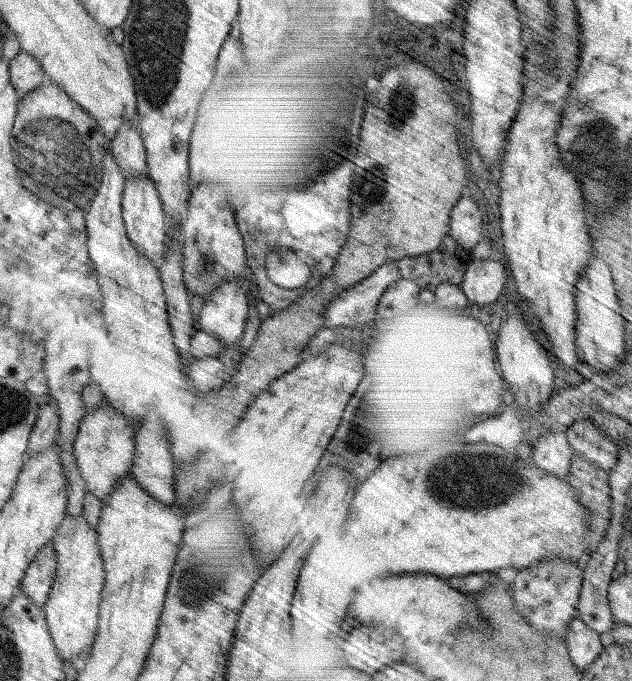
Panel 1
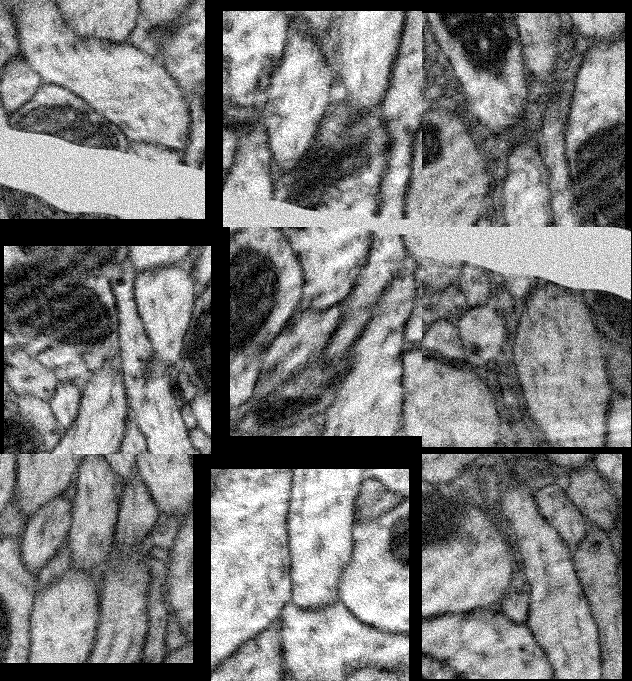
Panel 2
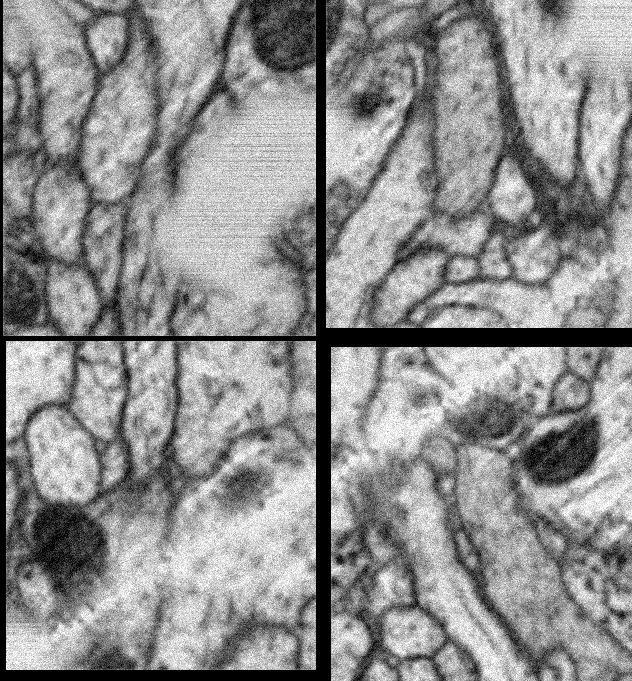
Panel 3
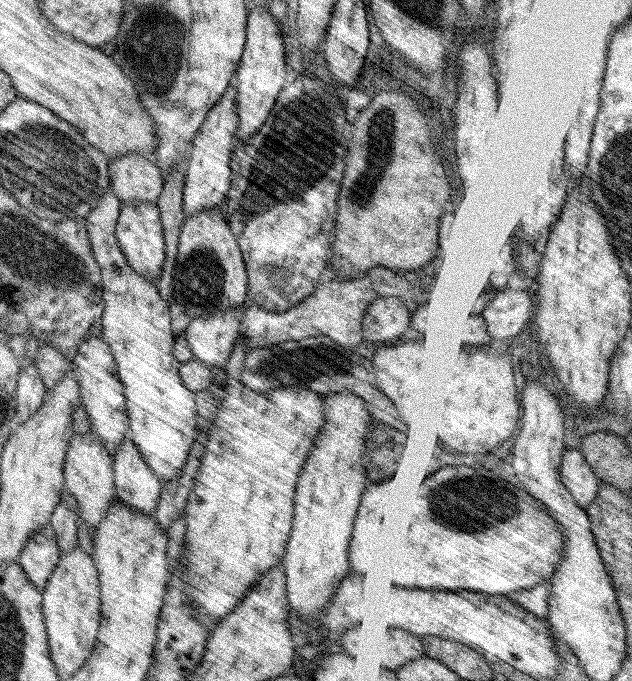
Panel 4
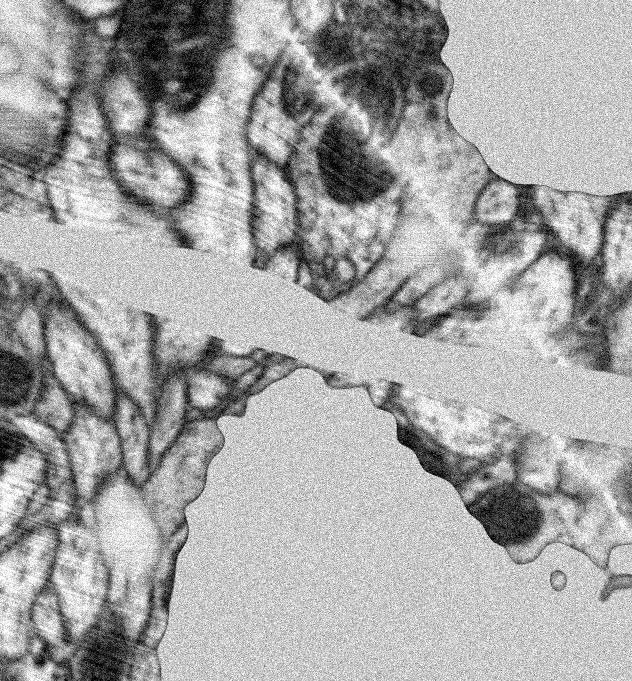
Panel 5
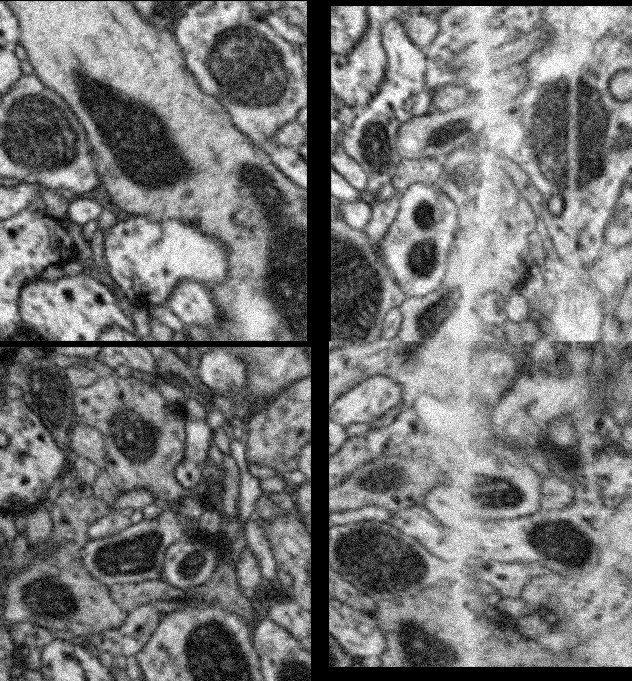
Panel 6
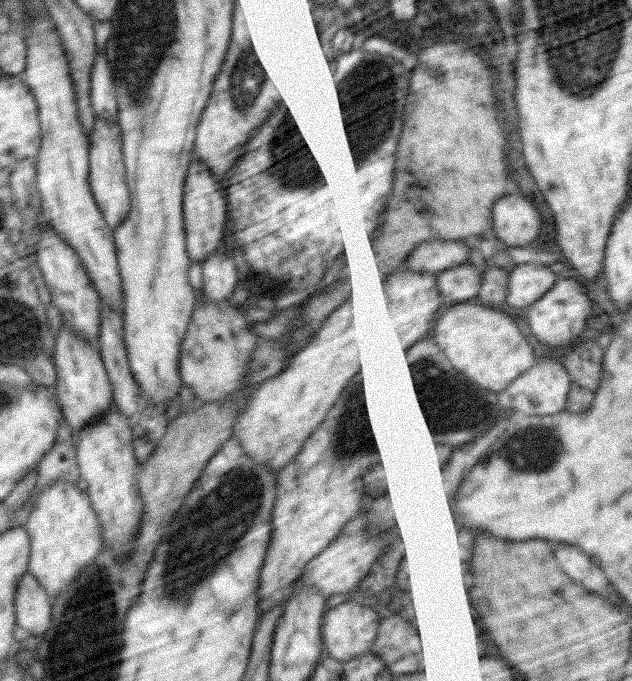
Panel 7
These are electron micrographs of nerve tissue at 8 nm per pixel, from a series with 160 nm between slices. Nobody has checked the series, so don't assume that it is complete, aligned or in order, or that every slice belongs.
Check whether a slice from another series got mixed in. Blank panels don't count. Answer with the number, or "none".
6

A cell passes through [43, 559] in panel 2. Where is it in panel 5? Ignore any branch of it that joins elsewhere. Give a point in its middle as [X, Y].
[47, 620]

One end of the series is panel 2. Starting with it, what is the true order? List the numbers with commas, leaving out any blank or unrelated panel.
2, 4, 1, 5, 7, 3

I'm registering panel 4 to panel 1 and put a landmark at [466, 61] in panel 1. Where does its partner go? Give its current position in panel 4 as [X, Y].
[440, 60]

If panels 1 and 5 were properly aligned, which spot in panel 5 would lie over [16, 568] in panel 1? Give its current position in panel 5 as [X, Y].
[25, 591]

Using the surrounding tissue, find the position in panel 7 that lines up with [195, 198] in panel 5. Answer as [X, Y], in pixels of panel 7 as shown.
[140, 232]

